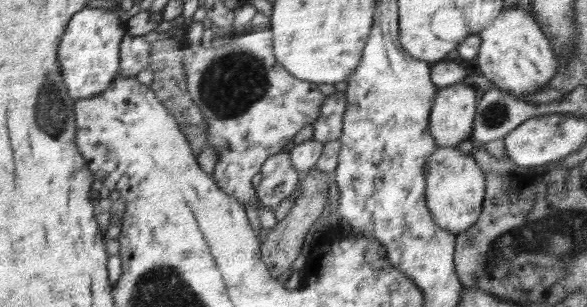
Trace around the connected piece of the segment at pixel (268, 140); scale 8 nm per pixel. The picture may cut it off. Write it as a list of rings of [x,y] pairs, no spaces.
[[[268,27],[249,29],[241,34],[231,34],[227,43],[217,41],[215,46],[191,47],[186,37],[182,38],[184,53],[184,69],[186,90],[190,98],[205,117],[207,128],[207,144],[216,150],[217,160],[213,178],[217,186],[229,196],[242,202],[249,202],[255,196],[255,188],[251,180],[261,172],[261,167],[269,157],[283,151],[295,134],[306,124],[319,119],[319,111],[323,105],[324,94],[318,84],[295,78],[277,62],[273,54],[273,34]]]

